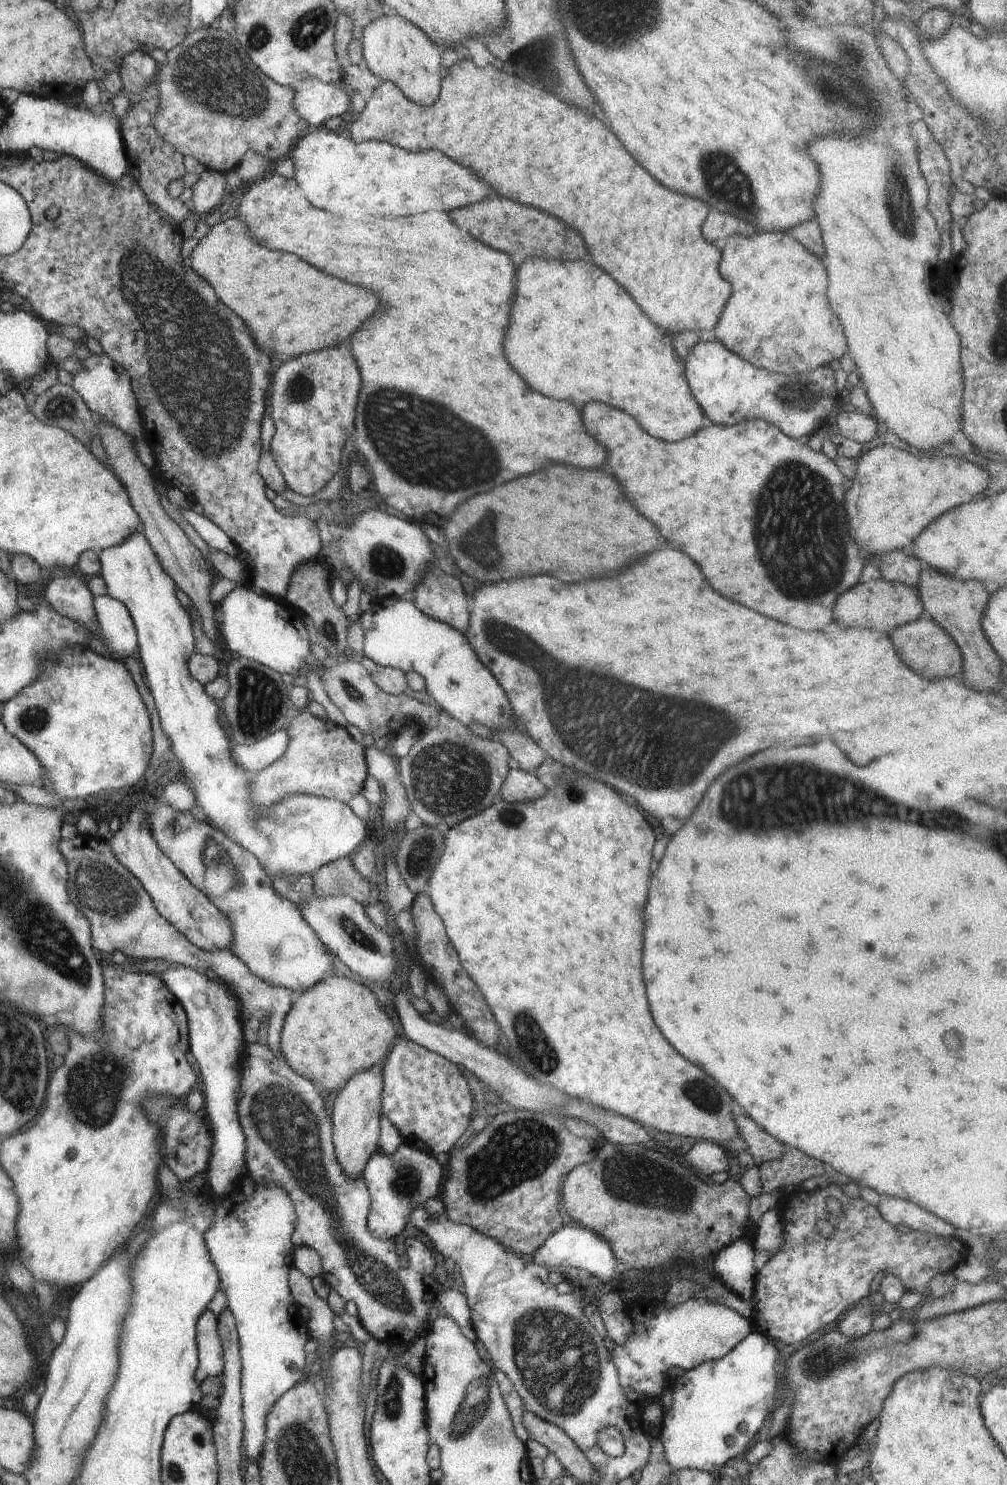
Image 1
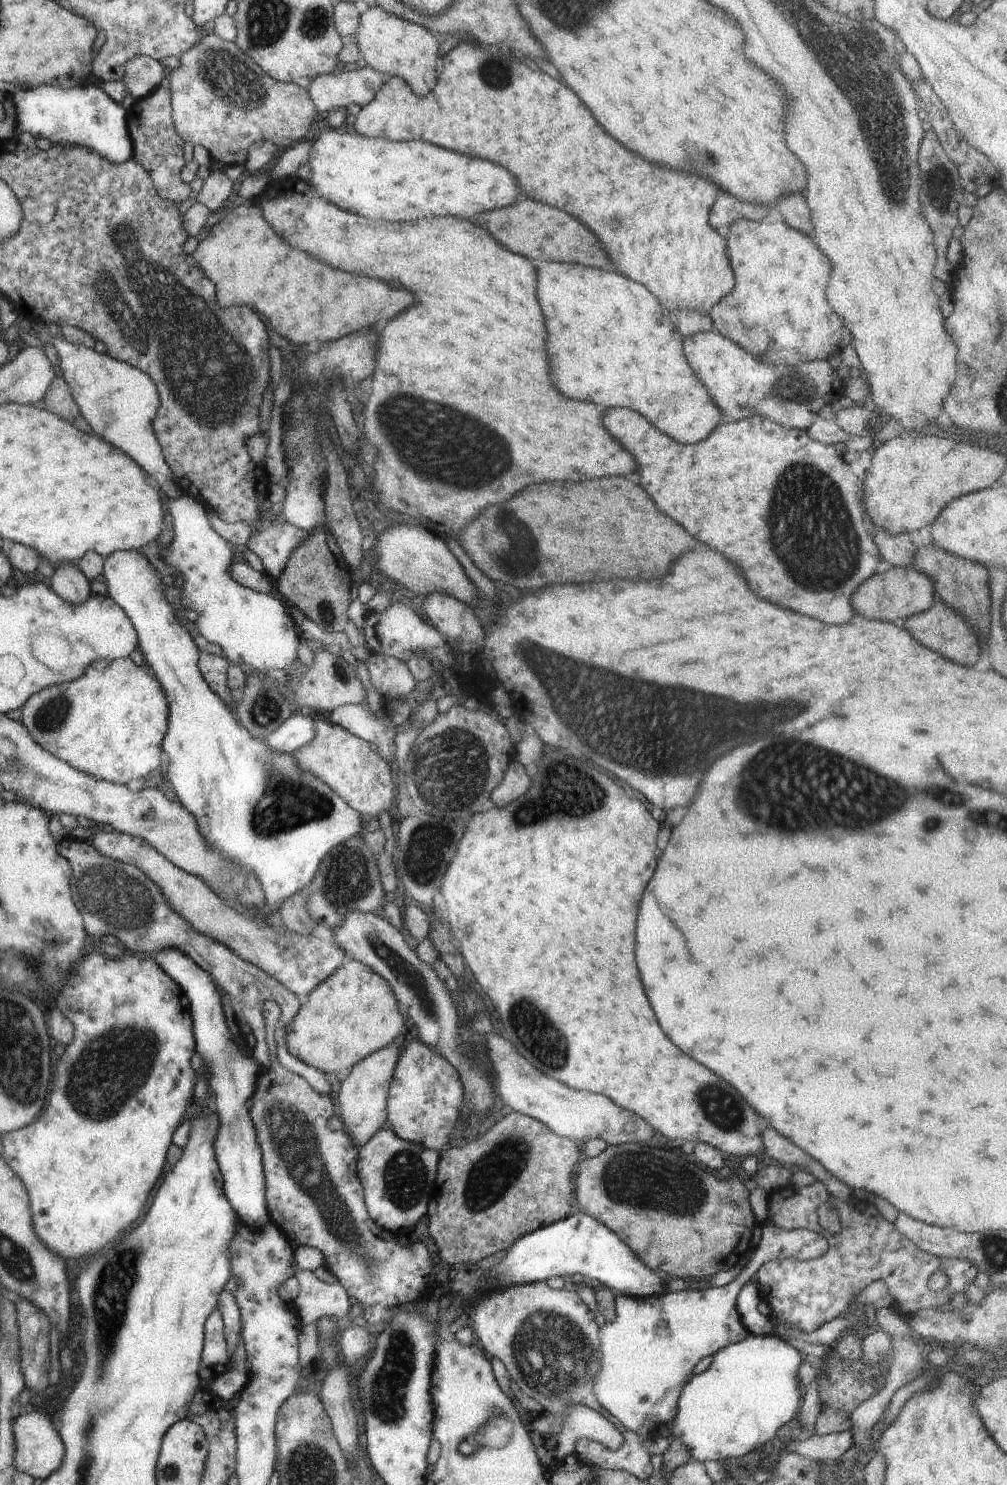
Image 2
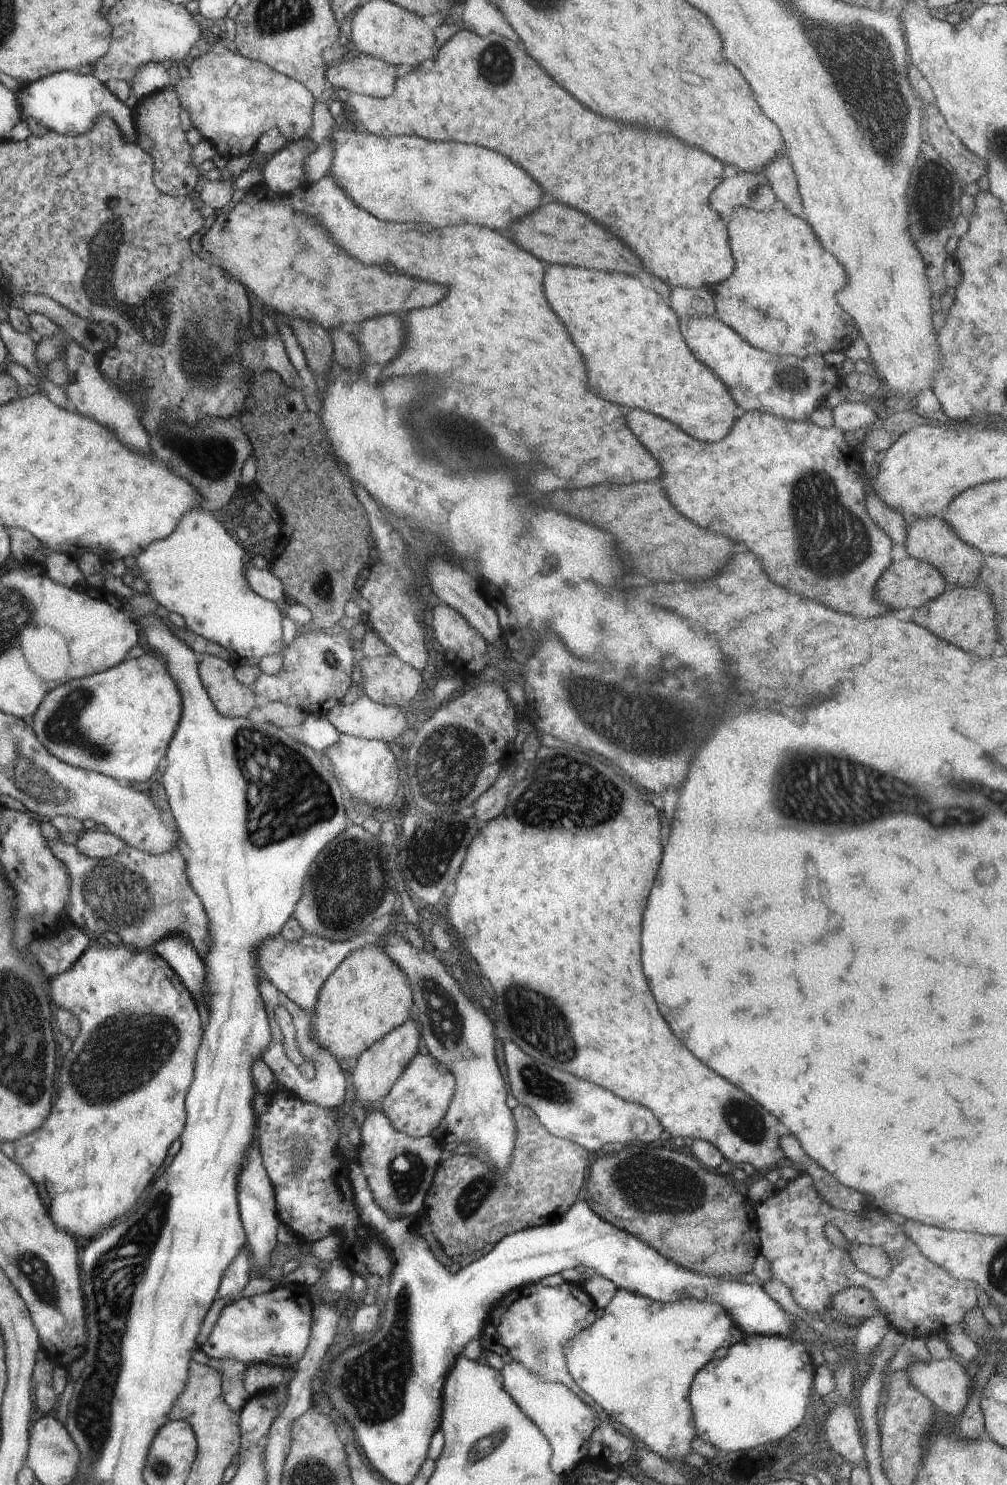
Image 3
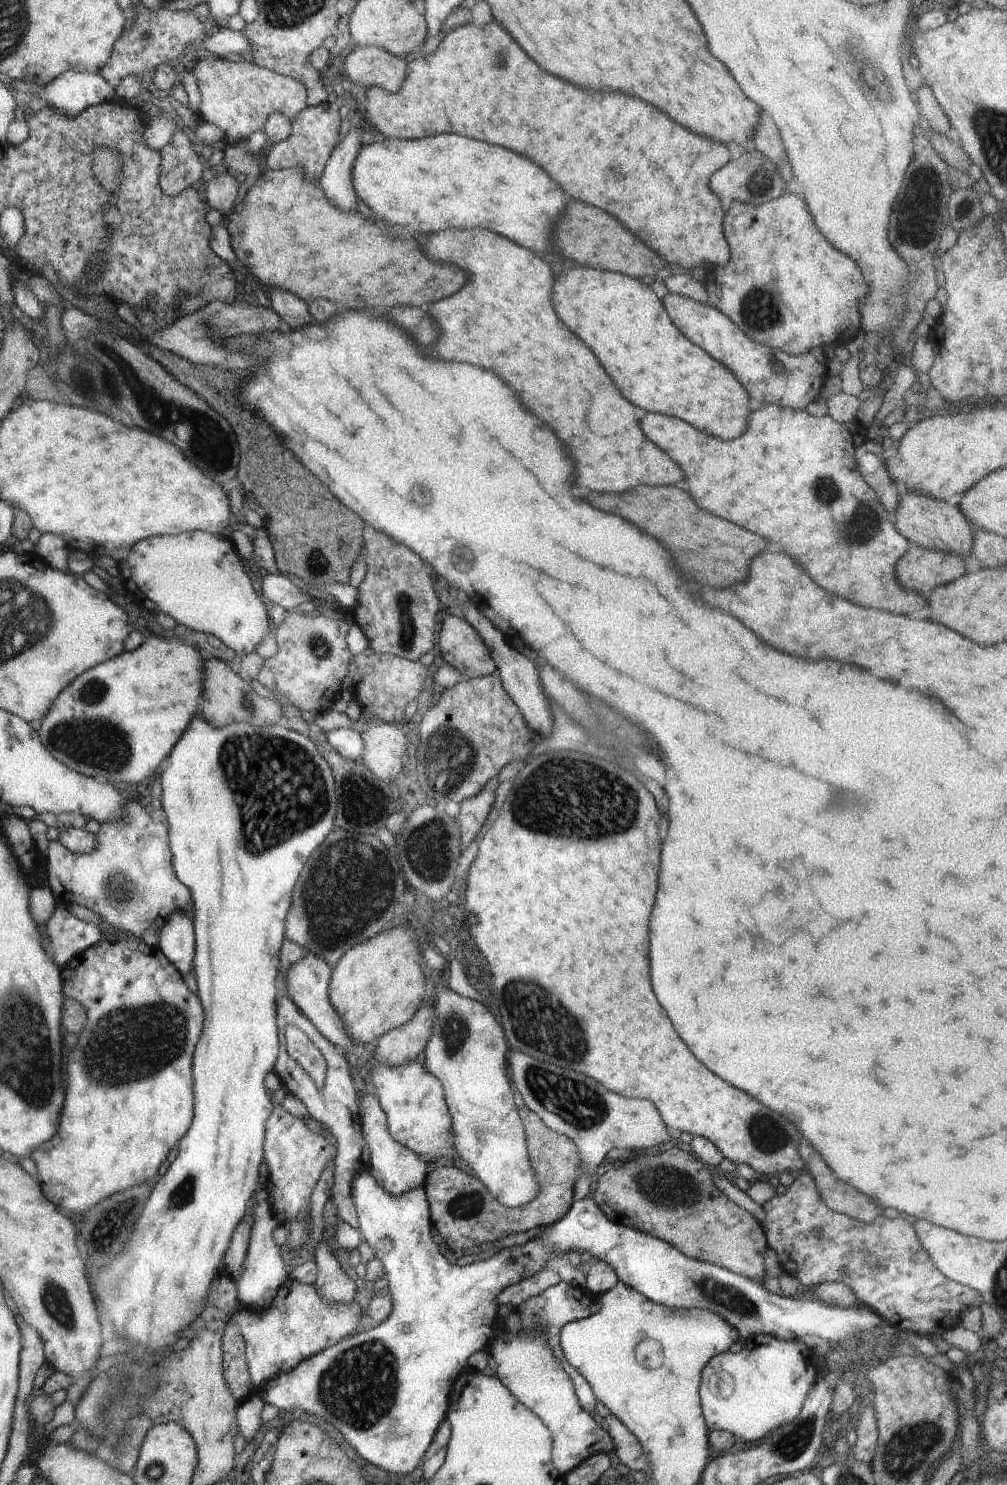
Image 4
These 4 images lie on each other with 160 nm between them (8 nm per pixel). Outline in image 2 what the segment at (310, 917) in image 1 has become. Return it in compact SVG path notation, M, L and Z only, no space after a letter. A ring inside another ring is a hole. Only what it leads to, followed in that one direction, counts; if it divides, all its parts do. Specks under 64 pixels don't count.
M350 911L333 929L335 944L350 954L350 959L361 962L382 977L390 987L394 998L400 1004L408 1006L408 1016L414 1020L419 1033L430 1046L436 1046L438 1054L442 1055L461 1076L465 1090L465 1103L470 1101L472 1112L478 1116L488 1115L496 1096L493 1085L488 1081L486 1073L473 1062L468 1062L460 1044L456 1006L450 998L445 983L438 979L432 966L422 962L404 940L404 936L396 930L380 913L361 913Z

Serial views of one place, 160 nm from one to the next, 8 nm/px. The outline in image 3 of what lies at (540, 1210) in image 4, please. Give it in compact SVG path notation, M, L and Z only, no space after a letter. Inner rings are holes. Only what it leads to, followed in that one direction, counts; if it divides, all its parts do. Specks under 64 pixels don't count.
M519 1104L511 1111L516 1129L515 1147L508 1166L502 1172L489 1169L472 1152L465 1155L452 1154L450 1158L441 1161L435 1170L433 1183L424 1199L424 1211L428 1214L432 1232L446 1256L474 1259L474 1252L478 1252L478 1248L484 1248L486 1244L496 1244L505 1236L524 1229L558 1222L578 1201L578 1194L585 1185L589 1166L594 1158L592 1154L575 1142L550 1134L530 1107Z

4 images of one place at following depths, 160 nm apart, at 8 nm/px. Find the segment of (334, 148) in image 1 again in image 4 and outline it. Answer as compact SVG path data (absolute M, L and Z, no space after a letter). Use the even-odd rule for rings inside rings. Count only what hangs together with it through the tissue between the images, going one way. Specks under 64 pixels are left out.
M440 134L434 138L416 140L386 139L382 142L363 144L354 159L351 177L357 197L376 216L390 224L410 226L416 232L438 232L444 228L476 228L484 226L496 234L510 238L512 242L535 252L554 252L551 234L556 216L564 210L564 192L550 180L550 176L534 166L528 158L522 158L510 150L492 146L488 142L476 142L458 134Z

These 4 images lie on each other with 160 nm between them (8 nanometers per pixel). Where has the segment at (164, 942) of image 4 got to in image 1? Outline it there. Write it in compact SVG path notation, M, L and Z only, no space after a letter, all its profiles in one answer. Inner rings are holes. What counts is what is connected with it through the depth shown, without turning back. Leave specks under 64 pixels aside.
M172 965L158 977L178 999L187 1016L189 1050L200 1066L202 1082L206 1086L206 1091L203 1092L204 1110L211 1124L213 1138L206 1174L220 1201L236 1189L242 1177L248 1175L245 1164L245 1136L239 1123L237 1099L234 1095L234 1090L241 1088L237 1070L243 1056L243 1046L246 1044L239 1019L241 1004L229 986L221 985L218 981L184 965Z

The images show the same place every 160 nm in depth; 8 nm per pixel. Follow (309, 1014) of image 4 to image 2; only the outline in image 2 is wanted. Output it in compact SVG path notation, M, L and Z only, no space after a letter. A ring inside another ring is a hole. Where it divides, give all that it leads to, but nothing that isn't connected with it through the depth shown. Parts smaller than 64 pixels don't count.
M118 831L100 832L94 835L90 843L107 857L137 866L160 889L167 905L187 920L196 932L227 946L242 960L266 971L266 974L281 982L302 1001L339 969L346 956L350 958L350 954L344 953L330 934L318 938L312 933L299 935L285 928L278 932L268 925L262 925L262 920L256 921L244 916L214 894L201 878L178 868L140 837Z

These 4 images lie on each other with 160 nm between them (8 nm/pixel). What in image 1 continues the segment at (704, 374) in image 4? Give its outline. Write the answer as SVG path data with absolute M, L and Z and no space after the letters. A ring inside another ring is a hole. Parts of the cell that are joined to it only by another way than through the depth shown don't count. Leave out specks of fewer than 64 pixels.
M528 258L518 266L518 284L516 284L516 276L514 276L514 286L516 286L516 296L512 302L512 310L510 310L510 318L508 318L508 328L506 328L506 358L508 364L518 372L518 376L522 374L522 380L536 392L556 398L556 400L566 400L574 406L584 406L588 402L604 402L610 404L614 408L620 408L624 412L628 412L650 436L660 438L664 442L678 442L682 438L688 438L690 434L694 434L702 422L705 414L702 412L700 405L695 401L694 395L691 393L688 381L685 377L684 366L682 362L676 358L676 352L672 350L670 338L656 328L644 314L642 310L634 304L634 300L630 298L630 294L626 294L626 290L622 290L622 286L618 286L618 282L614 282L604 270L600 270L598 266L590 264L590 262L562 262L562 260L544 260L544 258Z

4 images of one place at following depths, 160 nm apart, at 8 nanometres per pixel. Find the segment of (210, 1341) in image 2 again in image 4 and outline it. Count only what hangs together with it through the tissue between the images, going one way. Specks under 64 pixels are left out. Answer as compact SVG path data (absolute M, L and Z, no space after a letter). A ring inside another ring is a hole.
M289 1280L275 1294L269 1307L257 1311L246 1309L240 1303L232 1311L229 1322L235 1325L245 1341L245 1357L253 1382L254 1392L271 1378L292 1370L299 1362L322 1352L325 1348L350 1337L366 1320L359 1303L331 1303L327 1305L318 1296L314 1285Z

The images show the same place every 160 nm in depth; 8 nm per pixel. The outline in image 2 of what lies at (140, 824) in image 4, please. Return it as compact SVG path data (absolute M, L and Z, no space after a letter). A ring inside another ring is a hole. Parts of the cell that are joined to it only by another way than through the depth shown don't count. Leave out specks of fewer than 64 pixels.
M71 836L58 841L57 849L71 864L72 898L82 915L86 934L98 940L104 936L116 936L126 951L143 957L164 949L178 949L191 958L194 964L202 967L211 976L220 992L230 995L239 1037L249 1053L264 1068L269 1067L271 1060L265 1039L265 1018L261 1010L264 1002L274 1001L281 1010L280 1020L275 1028L279 1064L305 1078L320 1094L328 1095L332 1077L308 1066L287 1049L286 1029L299 1011L302 1003L299 997L266 974L266 971L236 956L227 946L196 932L187 920L167 905L160 889L137 866L107 857L99 853L89 840L77 841Z

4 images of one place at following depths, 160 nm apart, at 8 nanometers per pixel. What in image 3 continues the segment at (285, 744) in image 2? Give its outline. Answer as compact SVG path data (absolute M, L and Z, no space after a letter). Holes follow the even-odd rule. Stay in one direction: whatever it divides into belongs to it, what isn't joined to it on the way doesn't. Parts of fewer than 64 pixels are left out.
M308 715L300 724L294 739L316 752L322 752L326 747L332 746L340 733L330 721L321 715Z

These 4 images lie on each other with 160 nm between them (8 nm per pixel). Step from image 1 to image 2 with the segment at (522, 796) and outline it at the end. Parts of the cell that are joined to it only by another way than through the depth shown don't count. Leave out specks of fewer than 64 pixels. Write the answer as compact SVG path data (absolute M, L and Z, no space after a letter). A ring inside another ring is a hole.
M516 759L509 762L500 784L492 791L491 800L496 807L503 807L528 792L532 784L522 763Z

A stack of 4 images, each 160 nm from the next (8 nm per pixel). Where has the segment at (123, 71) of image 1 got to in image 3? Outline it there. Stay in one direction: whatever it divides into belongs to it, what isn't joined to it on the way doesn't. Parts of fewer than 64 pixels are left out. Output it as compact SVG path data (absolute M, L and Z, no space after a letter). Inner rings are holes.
M163 63L141 64L131 78L131 89L136 98L170 88L170 74Z

